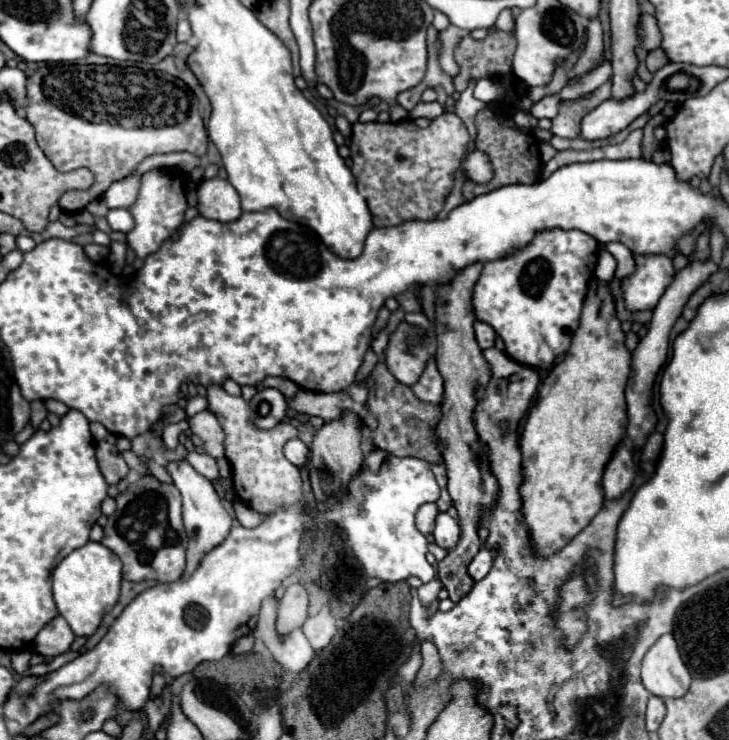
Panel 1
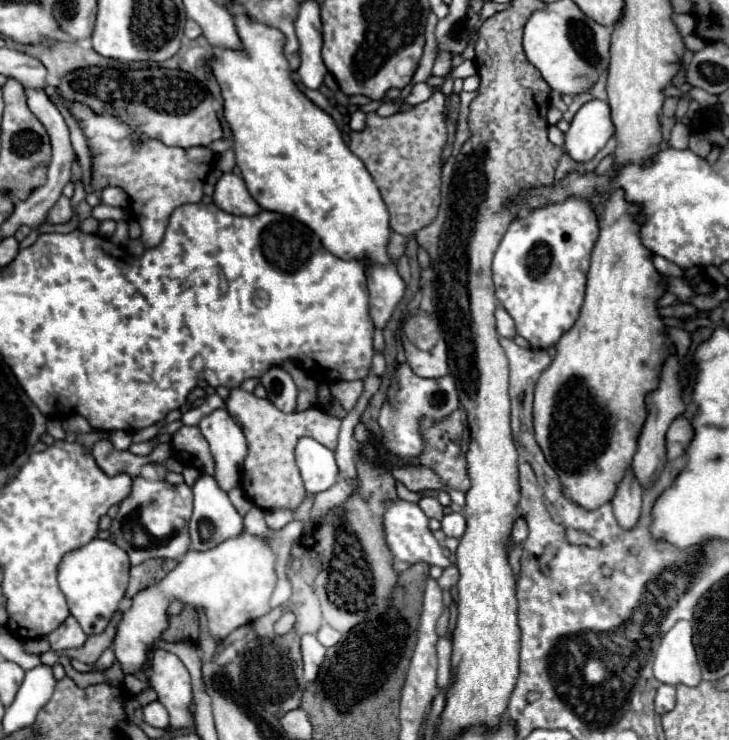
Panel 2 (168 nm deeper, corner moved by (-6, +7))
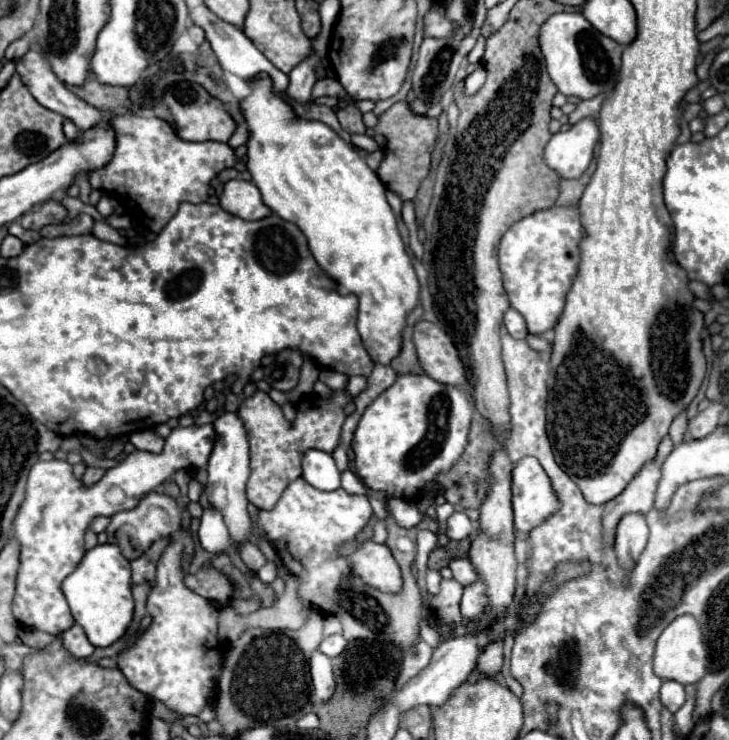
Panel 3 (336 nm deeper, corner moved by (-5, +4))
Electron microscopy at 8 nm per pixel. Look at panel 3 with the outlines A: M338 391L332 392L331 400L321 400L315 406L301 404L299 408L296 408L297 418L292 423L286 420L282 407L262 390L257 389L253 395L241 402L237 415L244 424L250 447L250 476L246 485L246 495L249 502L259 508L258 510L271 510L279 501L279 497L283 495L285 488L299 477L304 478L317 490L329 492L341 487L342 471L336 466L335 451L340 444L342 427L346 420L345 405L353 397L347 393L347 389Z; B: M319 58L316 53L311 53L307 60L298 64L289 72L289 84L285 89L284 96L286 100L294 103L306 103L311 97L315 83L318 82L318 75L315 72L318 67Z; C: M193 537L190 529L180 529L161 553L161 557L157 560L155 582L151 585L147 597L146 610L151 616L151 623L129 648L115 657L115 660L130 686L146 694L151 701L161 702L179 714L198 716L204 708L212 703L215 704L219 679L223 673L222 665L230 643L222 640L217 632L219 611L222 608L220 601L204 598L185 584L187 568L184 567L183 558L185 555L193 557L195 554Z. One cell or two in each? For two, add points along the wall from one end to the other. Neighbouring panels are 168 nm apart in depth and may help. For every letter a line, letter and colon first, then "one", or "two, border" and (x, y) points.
A: two, border (334, 454), (322, 449), (309, 449), (302, 456), (302, 476)
B: one
C: one

